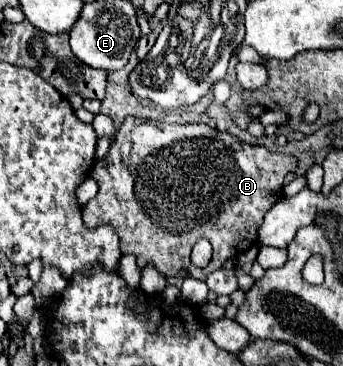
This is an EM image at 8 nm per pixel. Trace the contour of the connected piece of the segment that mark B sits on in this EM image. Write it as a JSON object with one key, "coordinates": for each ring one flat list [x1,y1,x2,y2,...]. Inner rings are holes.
{"coordinates":[[130,116,118,128,108,156,96,160,90,172,90,176,98,180,100,192,82,208,82,216,86,226,110,224,120,236,122,254,136,254,140,268,152,260,164,276,180,276,180,270,186,270,188,276,206,280,206,276,218,270,228,258,236,258,256,244,256,230,260,228,264,214,284,198,284,176,296,168,298,158,270,152,266,146,240,142,230,132,220,132,208,124,180,126],[200,238,208,238,214,248,206,268,196,268,190,262,192,246]]}

